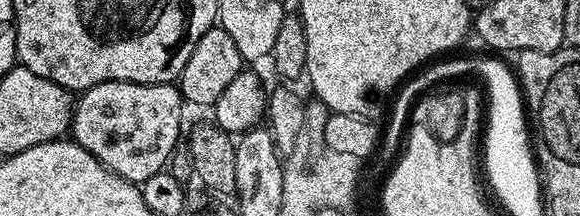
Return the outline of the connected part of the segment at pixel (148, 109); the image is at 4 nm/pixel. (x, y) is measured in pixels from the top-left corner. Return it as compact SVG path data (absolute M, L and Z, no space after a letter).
M101 82L81 91L74 107L74 117L70 119L69 133L73 141L92 152L92 156L111 172L124 180L141 184L163 173L174 147L179 145L182 106L182 91L174 82Z

